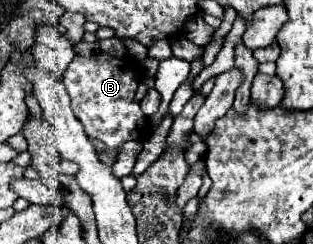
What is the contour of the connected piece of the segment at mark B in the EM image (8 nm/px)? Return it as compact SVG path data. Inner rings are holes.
M105 52L93 56L75 54L63 74L63 84L71 96L71 108L83 122L87 136L105 144L105 150L97 152L97 158L101 164L107 164L107 168L117 162L121 144L133 138L143 138L145 130L151 130L149 118L141 112L141 106L135 100L139 78L137 72L129 66L129 60L115 58Z

